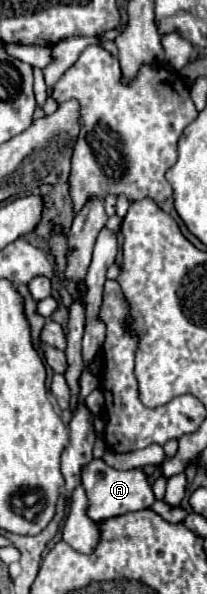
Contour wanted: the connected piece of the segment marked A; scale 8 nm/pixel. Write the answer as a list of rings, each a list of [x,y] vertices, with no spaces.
[[[92,458],[82,468],[82,486],[84,486],[86,496],[88,496],[86,514],[88,514],[88,518],[92,522],[102,522],[106,518],[146,510],[146,508],[150,508],[154,504],[152,486],[148,484],[148,476],[142,472],[142,468],[116,470],[112,466],[106,466],[106,462],[102,458]]]

